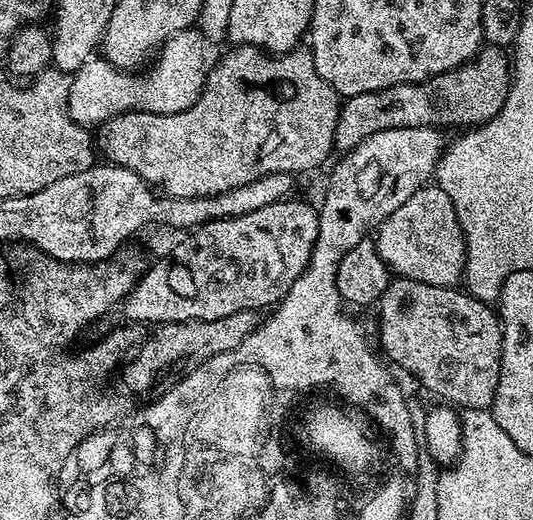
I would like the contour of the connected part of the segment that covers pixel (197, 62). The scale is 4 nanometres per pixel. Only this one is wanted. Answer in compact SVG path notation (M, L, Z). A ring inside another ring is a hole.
M192 27L171 36L162 45L146 76L116 69L104 57L91 58L72 74L67 104L70 117L84 127L97 127L119 114L176 114L188 110L200 98L208 72L221 55L219 48L218 42L208 40L202 30Z

